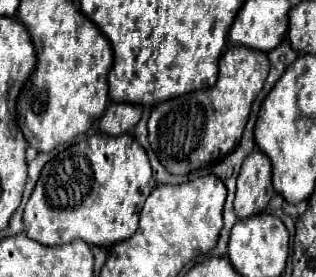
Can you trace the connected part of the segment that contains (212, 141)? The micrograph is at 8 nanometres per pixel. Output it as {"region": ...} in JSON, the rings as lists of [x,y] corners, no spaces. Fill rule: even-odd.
{"region":[[[230,46],[220,58],[218,82],[212,88],[156,104],[148,120],[148,138],[164,168],[170,174],[188,174],[198,170],[200,164],[208,164],[232,152],[232,148],[240,142],[252,102],[262,90],[268,70],[270,62],[264,52]]]}

